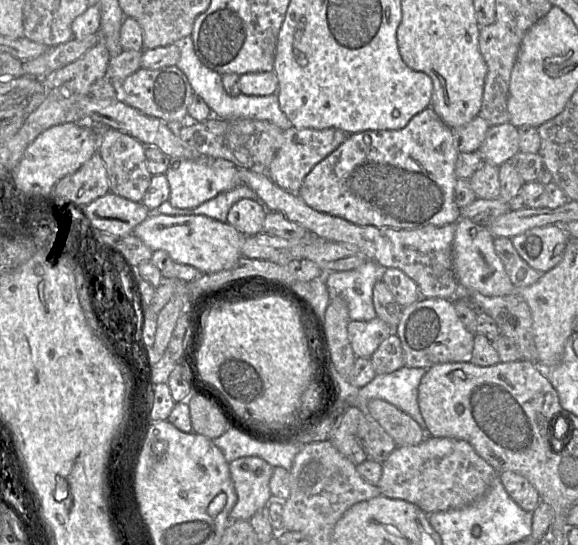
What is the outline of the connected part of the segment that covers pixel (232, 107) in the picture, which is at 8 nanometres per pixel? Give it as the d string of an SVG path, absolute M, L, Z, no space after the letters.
M191 35L179 39L177 42L175 42L175 44L180 49L180 58L175 66L184 73L193 93L197 94L205 101L213 116L224 120L253 119L268 121L283 131L292 127L292 123L280 109L276 94L249 96L240 93L237 96L230 96L224 90L222 76L218 72L205 66L198 58L194 50Z

